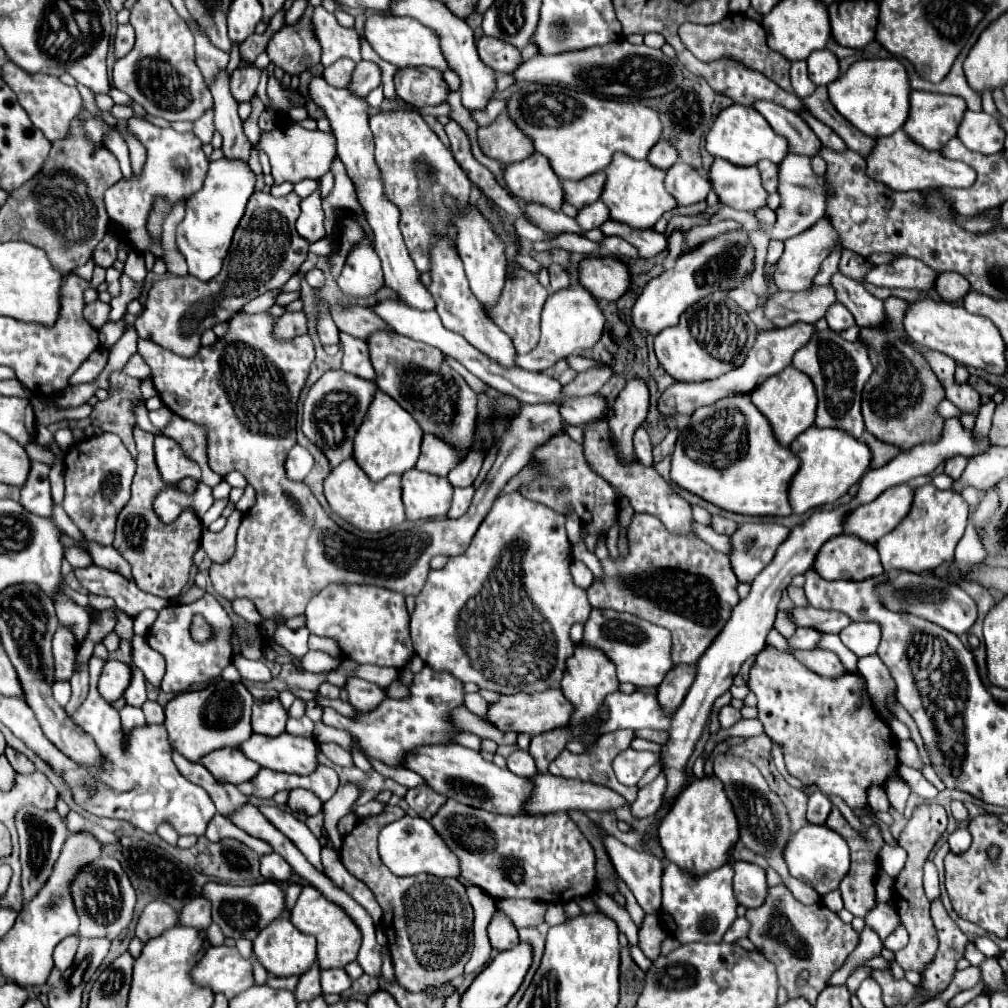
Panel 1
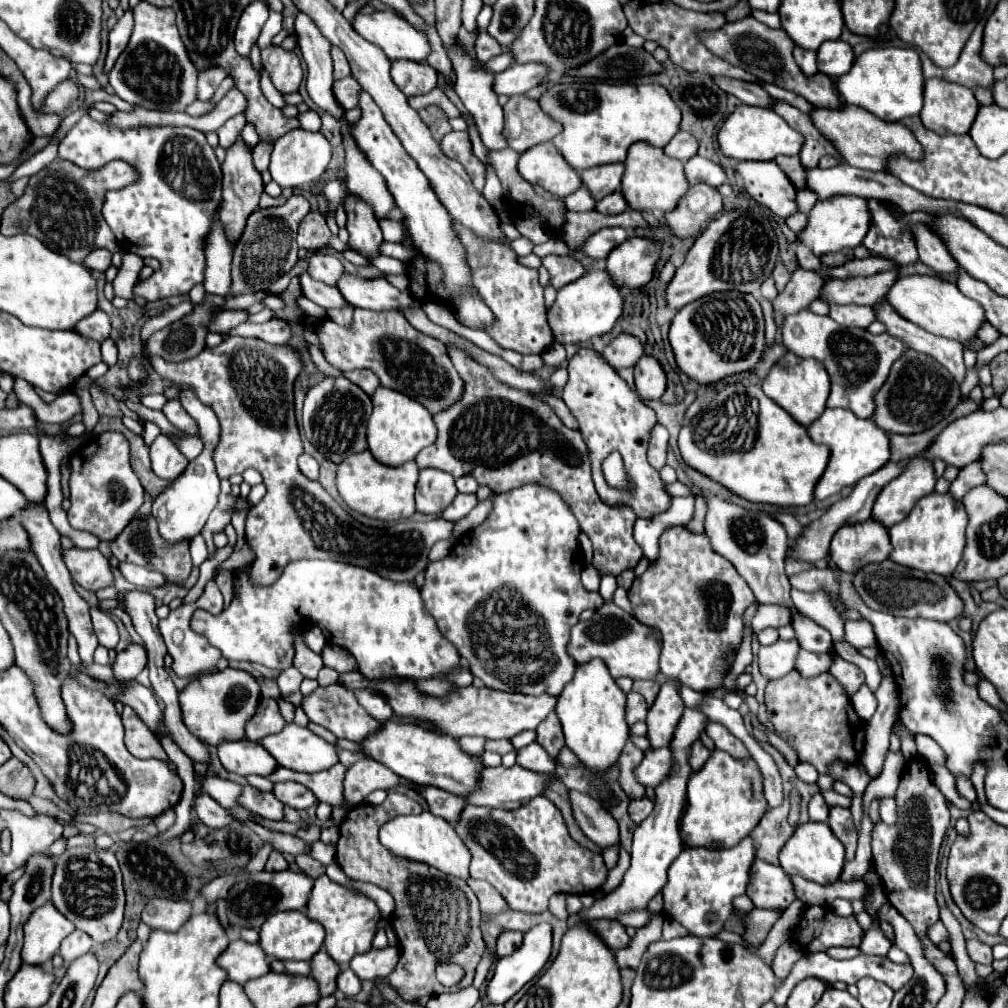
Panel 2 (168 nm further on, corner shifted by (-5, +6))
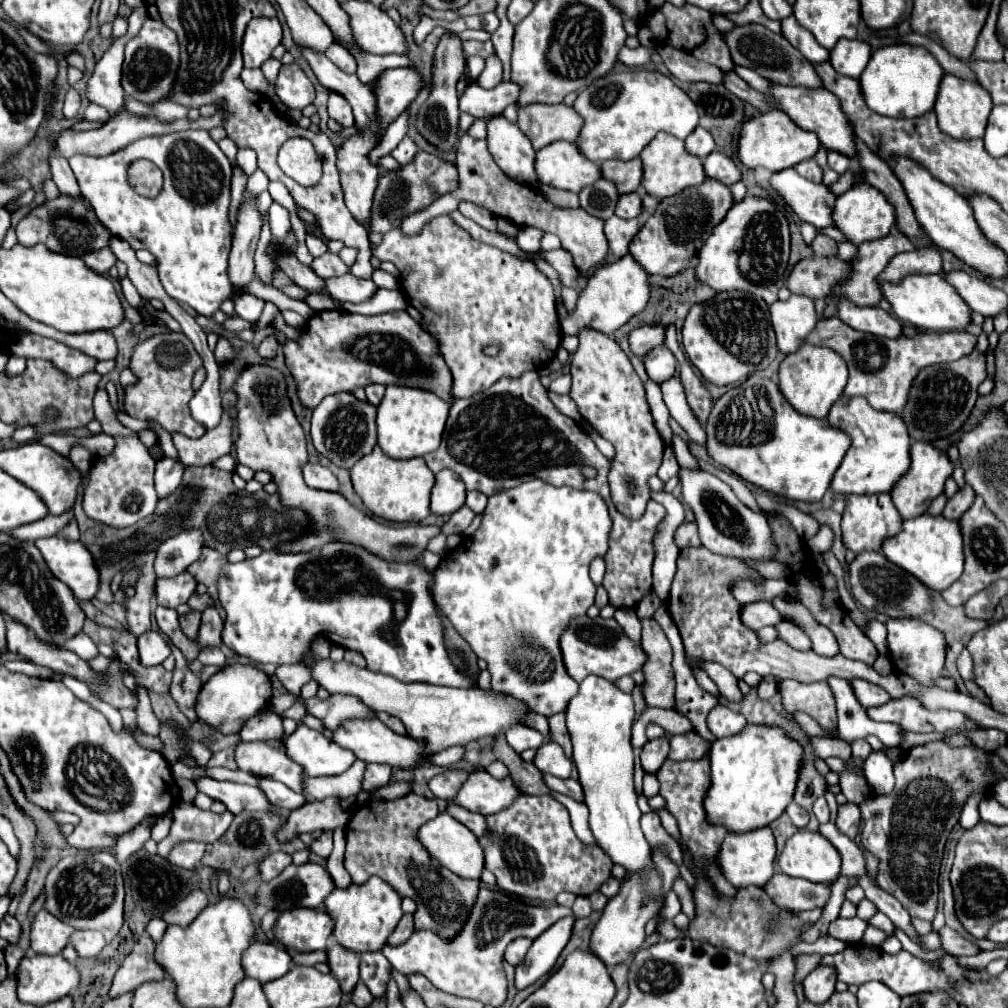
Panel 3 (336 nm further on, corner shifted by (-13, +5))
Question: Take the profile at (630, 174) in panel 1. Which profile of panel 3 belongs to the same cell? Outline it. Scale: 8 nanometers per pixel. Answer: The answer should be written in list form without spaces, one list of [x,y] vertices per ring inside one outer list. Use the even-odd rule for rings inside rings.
[[[658,132],[656,138],[642,150],[640,158],[644,162],[642,186],[652,196],[666,198],[666,196],[672,196],[672,194],[680,192],[680,190],[684,190],[688,186],[694,186],[694,184],[700,184],[700,182],[706,180],[702,160],[688,154],[686,148],[684,148],[684,142],[676,140],[676,136],[668,136],[666,132]]]

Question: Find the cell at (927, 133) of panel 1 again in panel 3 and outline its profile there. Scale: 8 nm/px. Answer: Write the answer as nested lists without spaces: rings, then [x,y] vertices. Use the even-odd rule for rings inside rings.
[[[946,74],[942,78],[934,110],[938,114],[940,130],[946,132],[948,136],[954,136],[954,138],[982,138],[992,106],[994,104],[992,104],[990,94],[978,82],[962,80],[954,74]]]

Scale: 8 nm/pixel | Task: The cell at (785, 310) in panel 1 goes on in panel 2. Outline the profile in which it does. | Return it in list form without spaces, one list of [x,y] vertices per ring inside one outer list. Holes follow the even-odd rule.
[[[884,271],[872,277],[850,277],[850,279],[830,279],[822,285],[818,299],[832,303],[856,303],[856,305],[874,305],[878,303],[892,283],[896,281],[896,271]]]

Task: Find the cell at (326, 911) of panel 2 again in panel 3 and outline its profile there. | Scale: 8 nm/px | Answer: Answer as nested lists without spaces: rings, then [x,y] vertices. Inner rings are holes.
[[[372,876],[366,884],[350,888],[334,888],[334,892],[324,902],[326,912],[334,920],[334,938],[340,946],[354,952],[376,952],[382,950],[388,936],[394,932],[398,920],[402,918],[402,898],[400,894],[382,878]]]

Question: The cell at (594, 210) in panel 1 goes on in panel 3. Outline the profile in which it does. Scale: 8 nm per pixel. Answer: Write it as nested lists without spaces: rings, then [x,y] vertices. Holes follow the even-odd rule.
[[[638,192],[620,196],[618,206],[616,206],[616,216],[630,220],[630,218],[636,218],[640,212],[642,212],[642,198],[640,198]]]

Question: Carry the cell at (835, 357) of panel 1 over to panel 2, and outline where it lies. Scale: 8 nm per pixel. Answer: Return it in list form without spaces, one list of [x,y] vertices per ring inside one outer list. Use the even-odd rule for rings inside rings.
[[[804,309],[796,315],[788,315],[788,319],[784,319],[782,333],[784,333],[782,343],[788,347],[788,351],[804,359],[812,357],[826,367],[830,375],[830,383],[832,383],[832,391],[826,405],[830,409],[842,407],[842,409],[854,411],[858,417],[864,417],[864,419],[872,417],[874,395],[882,387],[884,379],[888,377],[892,363],[908,349],[906,343],[902,343],[900,339],[888,333],[872,335],[866,329],[840,327],[830,317],[820,317],[812,313],[810,309]]]

